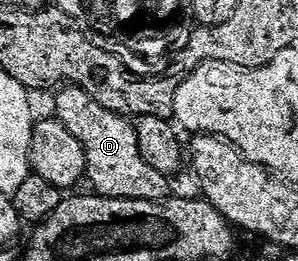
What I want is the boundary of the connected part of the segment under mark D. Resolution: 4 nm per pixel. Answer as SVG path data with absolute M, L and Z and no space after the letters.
M76 87L62 88L56 94L56 99L56 119L82 145L86 153L87 181L97 188L94 190L100 196L136 201L163 201L170 196L170 178L155 171L155 167L147 167L139 151L137 130L130 118L107 111L107 107L99 107L99 103L95 103L87 91Z

